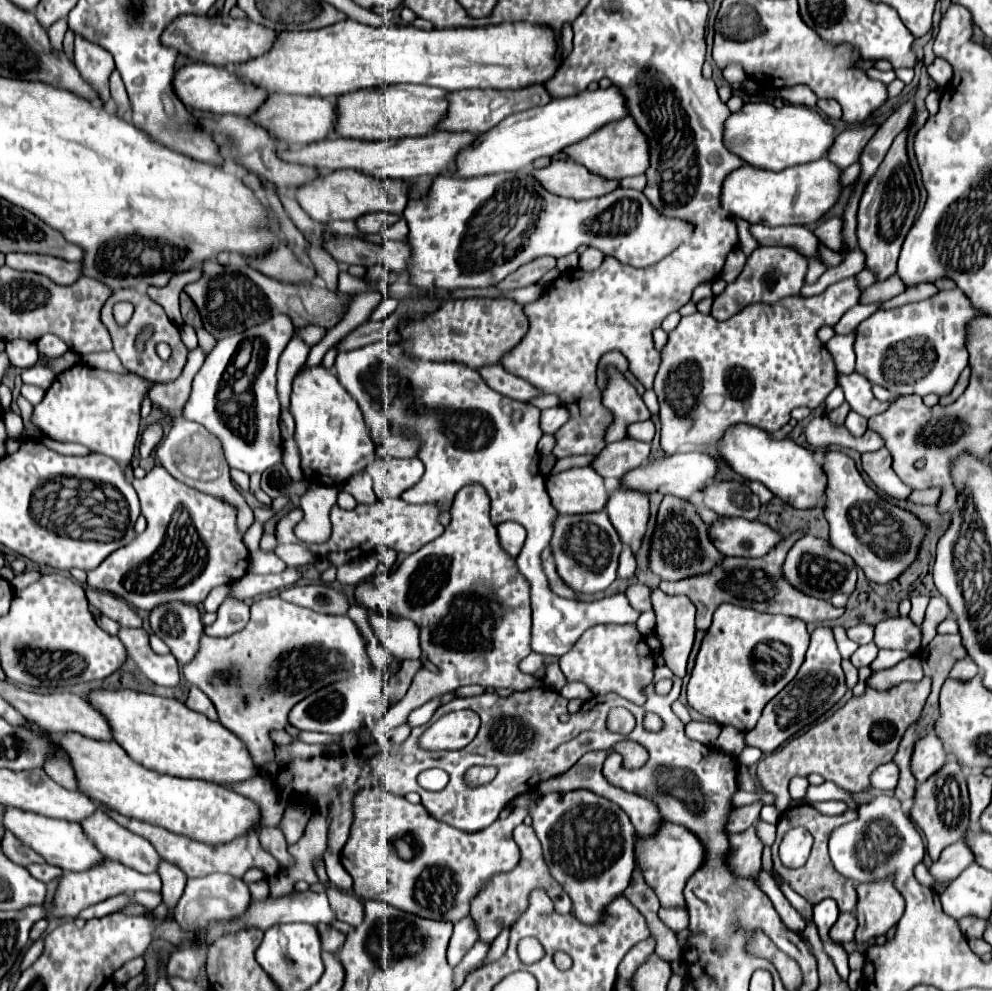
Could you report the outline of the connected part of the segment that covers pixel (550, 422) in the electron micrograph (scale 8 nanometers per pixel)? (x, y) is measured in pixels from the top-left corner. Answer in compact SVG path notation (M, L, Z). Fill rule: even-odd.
M564 407L544 409L540 415L540 429L542 429L542 433L554 435L566 423L566 419L568 419L568 411Z

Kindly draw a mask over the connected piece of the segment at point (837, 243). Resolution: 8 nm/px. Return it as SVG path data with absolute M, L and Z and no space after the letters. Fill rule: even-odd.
M830 217L830 219L826 219L822 225L816 227L814 235L816 235L824 245L828 245L830 249L840 251L840 247L842 247L842 235L840 235L840 231L842 231L840 219L838 219L838 217Z

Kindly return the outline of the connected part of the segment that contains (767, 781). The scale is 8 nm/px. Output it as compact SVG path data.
M930 677L916 683L900 683L888 691L866 687L864 695L852 697L832 717L814 723L786 745L766 755L766 759L760 759L756 767L760 789L776 797L776 807L790 807L788 783L796 775L806 777L810 773L818 773L824 781L832 781L854 793L870 789L870 771L892 761L894 751L898 749L898 739L902 739L902 731L906 731L906 727L920 717L920 711L930 695L930 687Z

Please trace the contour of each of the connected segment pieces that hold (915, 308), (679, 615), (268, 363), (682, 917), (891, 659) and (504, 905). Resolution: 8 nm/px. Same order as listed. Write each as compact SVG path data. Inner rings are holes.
M960 289L940 291L932 299L908 303L890 311L876 311L858 325L854 343L856 371L894 395L914 393L924 397L934 393L944 397L952 391L968 365L964 329L970 317L976 317L976 311Z
M654 589L650 599L652 599L652 609L656 613L656 627L654 627L654 631L656 631L656 635L660 639L660 645L662 645L662 657L664 657L666 665L670 667L670 671L674 675L684 677L686 675L688 655L690 655L692 643L694 643L694 633L696 633L696 627L694 627L696 607L694 607L694 603L686 595L666 595L660 589Z
M276 315L274 319L268 319L266 323L248 327L240 333L234 333L226 339L220 339L212 353L206 357L202 369L194 377L192 395L184 407L184 417L190 421L196 421L204 425L214 437L220 439L226 461L230 467L246 471L246 473L262 473L274 463L282 461L282 443L280 443L280 403L276 393L276 365L278 357L284 351L286 343L292 339L294 327L290 323L290 317ZM248 341L252 345L252 357L256 361L254 379L248 387L252 393L252 403L244 405L240 401L234 401L234 393L230 393L230 401L222 397L222 391L234 391L232 371L234 371L234 359L238 355L240 345Z
M663 908L659 909L658 915L662 922L674 932L684 930L689 925L689 914L686 908Z
M882 649L870 667L876 669L876 671L878 669L888 669L888 667L894 667L896 663L900 663L906 657L912 657L912 655L908 651L888 651L888 649Z
M518 825L514 829L514 841L520 847L520 861L518 865L508 871L508 873L498 873L494 877L488 879L486 887L482 887L478 891L478 895L470 901L470 915L474 917L478 931L480 931L480 939L486 939L486 943L492 943L498 935L498 931L502 931L502 927L512 925L524 911L526 911L526 901L528 895L534 889L544 889L548 891L548 895L552 899L568 899L568 895L558 887L558 883L554 883L554 877L550 875L546 861L542 857L542 847L538 843L538 837L534 835L532 827L526 825Z

